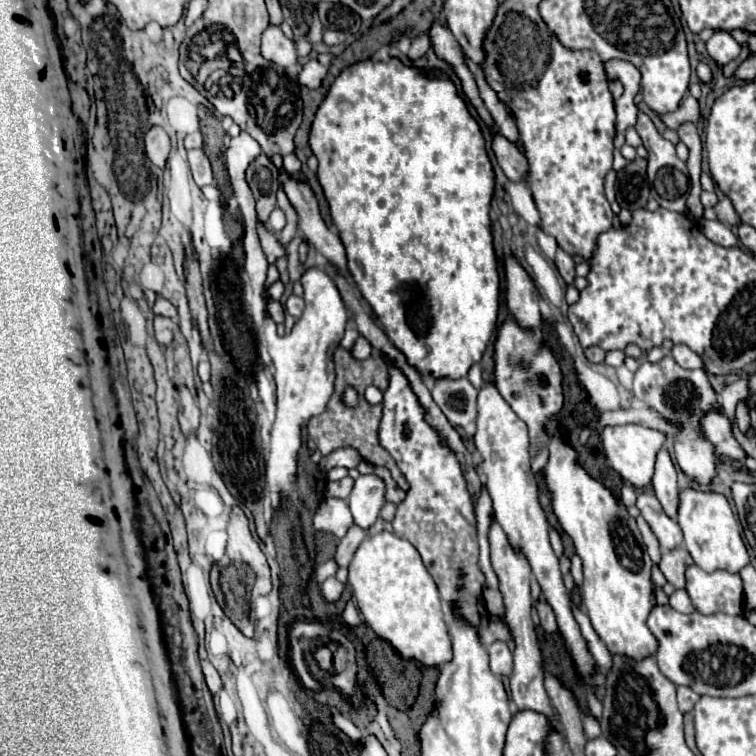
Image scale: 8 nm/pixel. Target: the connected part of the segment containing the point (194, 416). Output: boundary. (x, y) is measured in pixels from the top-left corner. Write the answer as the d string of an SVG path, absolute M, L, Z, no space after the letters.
M182 388L180 390L180 398L178 398L178 404L180 404L180 412L178 412L178 420L180 420L180 428L186 436L190 434L196 434L198 426L200 426L200 412L198 412L198 406L192 398L192 394Z

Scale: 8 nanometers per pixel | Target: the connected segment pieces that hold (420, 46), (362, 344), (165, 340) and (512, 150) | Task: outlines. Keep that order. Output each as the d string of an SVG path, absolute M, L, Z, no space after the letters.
M422 34L417 36L411 44L410 50L408 52L408 58L411 61L415 61L421 58L427 50L430 48L431 42L428 34Z
M360 336L358 340L356 340L356 344L354 344L354 348L352 348L352 354L354 354L354 358L358 358L358 360L366 360L368 356L370 356L370 352L372 352L372 348L370 348L370 344Z
M164 316L154 318L154 336L158 344L168 346L172 342L172 330L174 330L174 322L170 318L164 318Z
M492 132L492 150L496 154L500 168L504 170L504 174L512 182L524 182L526 180L528 162L524 158L524 154L516 148L514 142L504 138L500 132Z

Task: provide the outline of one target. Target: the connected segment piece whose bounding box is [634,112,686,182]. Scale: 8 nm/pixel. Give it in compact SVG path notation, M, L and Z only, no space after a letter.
M638 114L638 122L634 126L646 146L646 150L650 152L650 164L648 164L648 178L650 182L654 182L654 176L656 172L662 168L662 166L672 166L672 168L678 168L686 174L686 164L676 156L676 150L674 150L674 144L664 140L656 126L652 124L652 120L646 116L646 114Z

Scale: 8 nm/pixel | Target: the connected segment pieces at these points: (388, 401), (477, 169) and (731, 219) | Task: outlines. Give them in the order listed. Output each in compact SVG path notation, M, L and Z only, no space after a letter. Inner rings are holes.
M390 366L390 386L384 392L384 416L378 438L410 484L410 490L400 502L392 522L394 532L418 550L426 570L438 586L442 600L446 604L458 604L456 614L478 626L480 614L484 612L480 604L484 576L478 568L474 504L458 460L446 446L440 444L438 432L426 424L424 410L412 394L406 376L394 366ZM458 576L464 576L462 588L458 588Z
M392 58L390 62L358 62L348 66L330 86L328 96L320 104L312 130L310 130L310 148L318 158L318 182L324 188L326 200L330 204L332 222L338 228L340 240L346 248L348 272L356 282L362 298L370 304L378 324L384 328L390 342L406 356L408 364L414 366L420 374L428 374L436 380L440 378L464 378L472 364L480 362L492 332L496 328L498 316L498 294L500 294L500 278L496 270L496 256L492 248L490 234L490 200L494 192L494 172L490 158L484 148L484 136L480 132L478 122L468 114L466 102L458 96L456 86L450 80L434 80L426 78L418 68L404 66L400 60Z
M722 198L714 208L706 208L704 210L704 218L706 220L720 220L720 222L730 224L730 226L736 226L740 222L740 218L734 212L734 208L732 208L728 198Z

